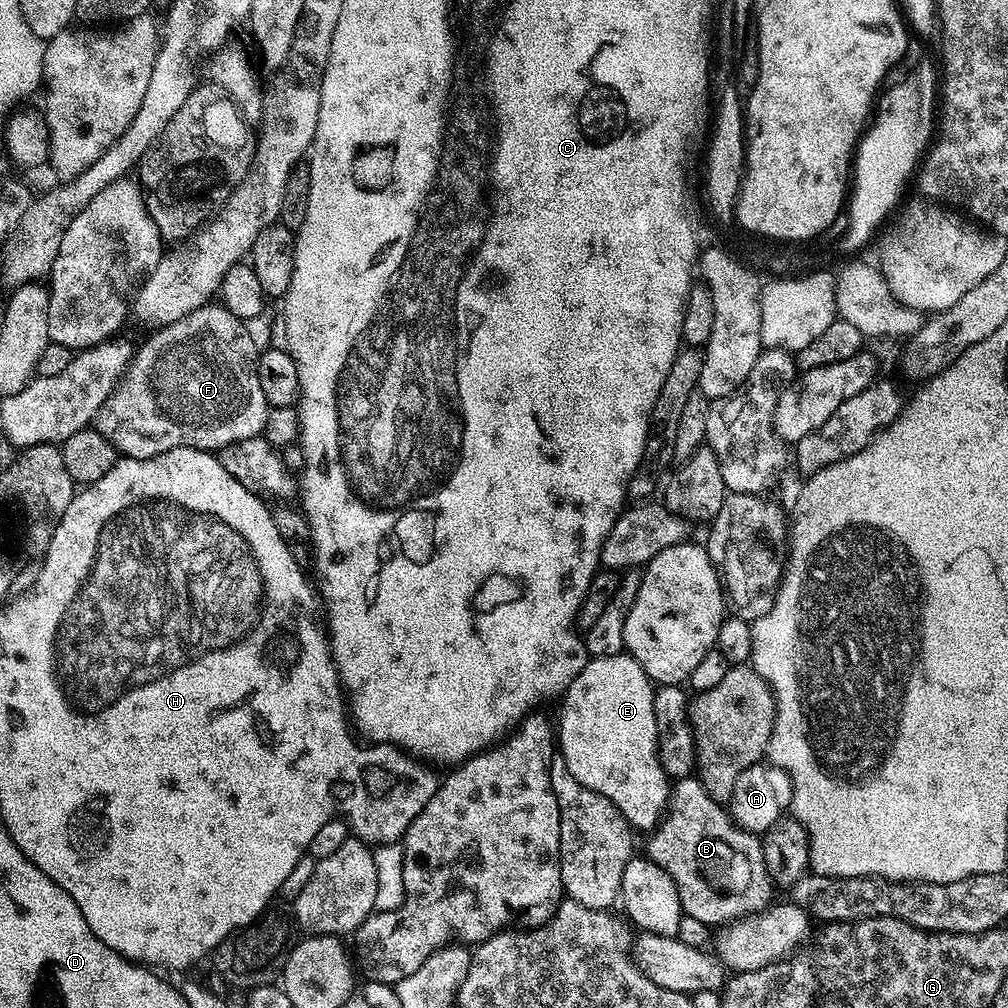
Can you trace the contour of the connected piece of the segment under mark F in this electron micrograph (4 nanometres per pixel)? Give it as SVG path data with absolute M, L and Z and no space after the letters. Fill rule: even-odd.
M209 302L203 308L198 308L185 317L179 318L173 324L165 324L157 327L152 337L145 342L141 348L135 351L132 363L119 387L105 404L100 408L100 413L96 416L94 427L113 444L117 453L133 460L148 460L152 456L157 456L163 452L169 452L175 448L199 448L201 450L219 450L230 446L236 442L242 442L246 438L254 438L263 433L266 420L269 414L269 406L266 402L266 394L262 394L262 382L258 382L258 366L256 358L258 347L256 340L247 332L245 325L234 314L227 312L219 303Z

